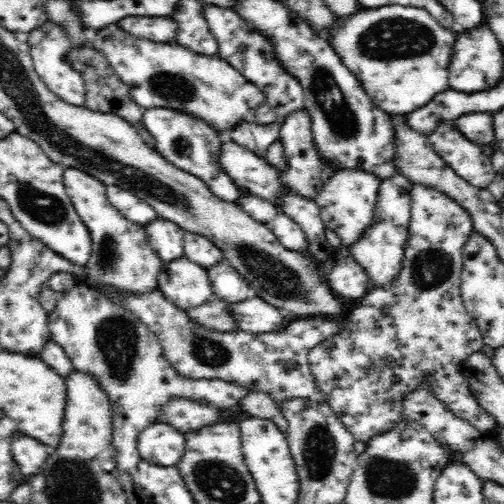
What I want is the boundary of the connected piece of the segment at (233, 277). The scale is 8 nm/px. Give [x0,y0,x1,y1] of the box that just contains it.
[207,261,257,304]

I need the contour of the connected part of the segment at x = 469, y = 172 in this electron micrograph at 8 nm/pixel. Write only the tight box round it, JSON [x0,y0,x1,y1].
[427,123,497,189]

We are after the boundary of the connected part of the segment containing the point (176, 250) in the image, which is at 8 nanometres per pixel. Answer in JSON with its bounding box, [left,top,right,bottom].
[144,217,187,262]

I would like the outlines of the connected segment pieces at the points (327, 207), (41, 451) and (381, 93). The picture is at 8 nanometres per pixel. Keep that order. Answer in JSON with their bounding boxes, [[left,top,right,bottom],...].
[[312,169,381,248],[11,433,49,479],[328,4,457,116]]

